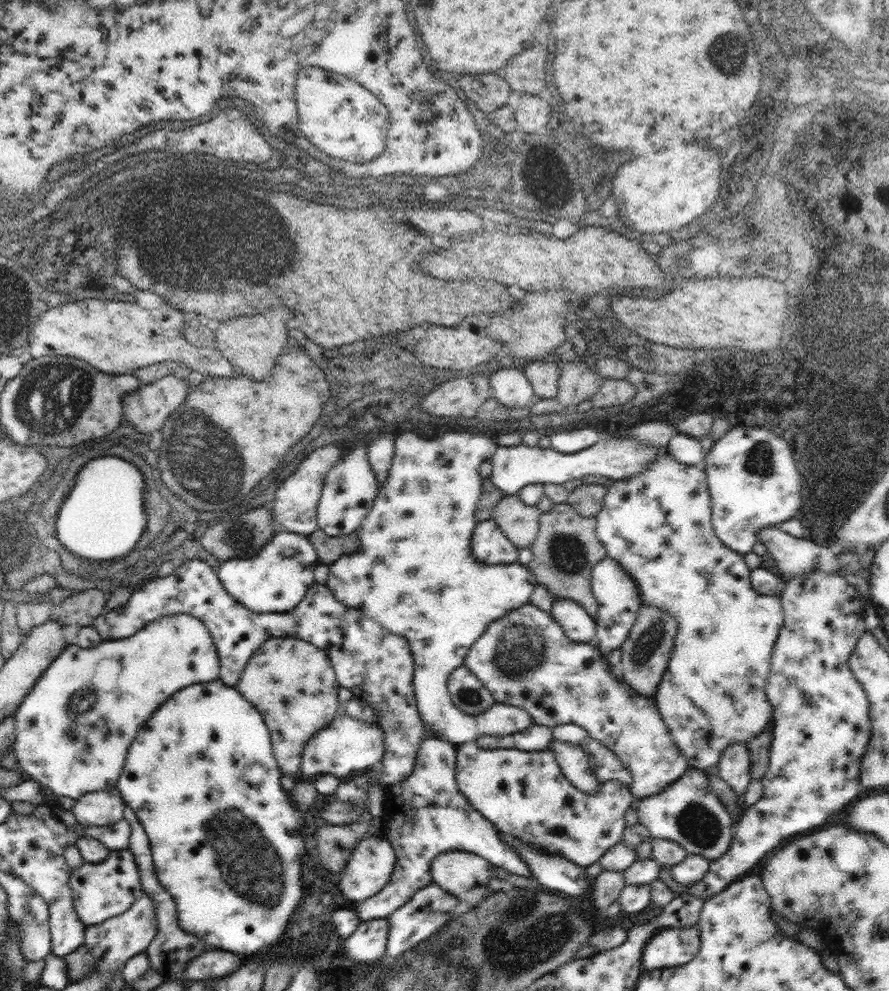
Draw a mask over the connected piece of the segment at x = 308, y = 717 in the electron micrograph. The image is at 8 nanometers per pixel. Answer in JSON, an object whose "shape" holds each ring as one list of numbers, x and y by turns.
{"shape":[[271,638,265,640,247,660,235,690,251,704,263,718,269,738,273,758,281,774,299,776,299,756,303,744,317,732,325,728,337,712,339,684,335,682,335,672,325,650,297,638]]}

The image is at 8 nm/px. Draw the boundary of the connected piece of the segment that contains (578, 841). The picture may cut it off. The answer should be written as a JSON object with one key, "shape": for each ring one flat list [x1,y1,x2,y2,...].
{"shape":[[463,742,457,748,455,762,455,780,459,792,469,800,469,806,479,812,485,820,489,820,497,832,505,836,513,836,513,840,523,842,529,848,539,850,545,856,565,858,573,864,587,868,591,862,599,862,599,858,613,848,625,830,625,814,631,808,631,790,621,780,599,782,595,792,583,792,575,788,561,772,551,750,541,752,523,752,523,750,483,750,477,748,475,742]]}

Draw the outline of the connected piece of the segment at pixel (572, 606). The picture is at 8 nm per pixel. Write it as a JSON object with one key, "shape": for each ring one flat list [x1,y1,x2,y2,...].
{"shape":[[555,600,551,608,551,616,555,618,555,622,561,626,563,634,569,640,577,644,595,642,597,624,581,604,573,600]]}

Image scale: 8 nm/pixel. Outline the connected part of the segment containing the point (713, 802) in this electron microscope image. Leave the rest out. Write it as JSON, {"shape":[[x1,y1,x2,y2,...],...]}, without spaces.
{"shape":[[689,768,665,792,641,800,641,806,637,808,637,818,647,828,651,838,657,836,657,838,675,840,687,850,687,854,701,854,709,860,715,860,723,856,727,848,731,848,733,816,725,810,721,800,707,790,705,770]]}

